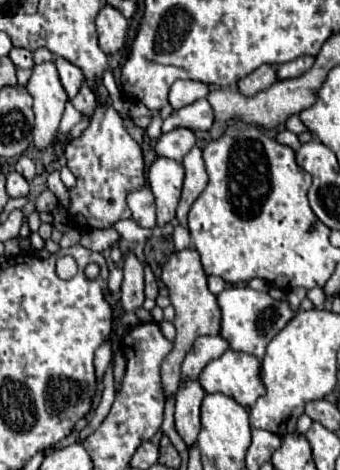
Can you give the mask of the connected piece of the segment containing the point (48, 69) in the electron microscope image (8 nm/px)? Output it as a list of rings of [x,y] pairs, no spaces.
[[[43,62],[33,68],[33,76],[27,82],[27,90],[35,100],[33,146],[37,150],[45,150],[57,138],[59,120],[63,116],[63,108],[69,96],[67,92],[63,92],[63,84],[59,84],[59,74],[53,62]]]

